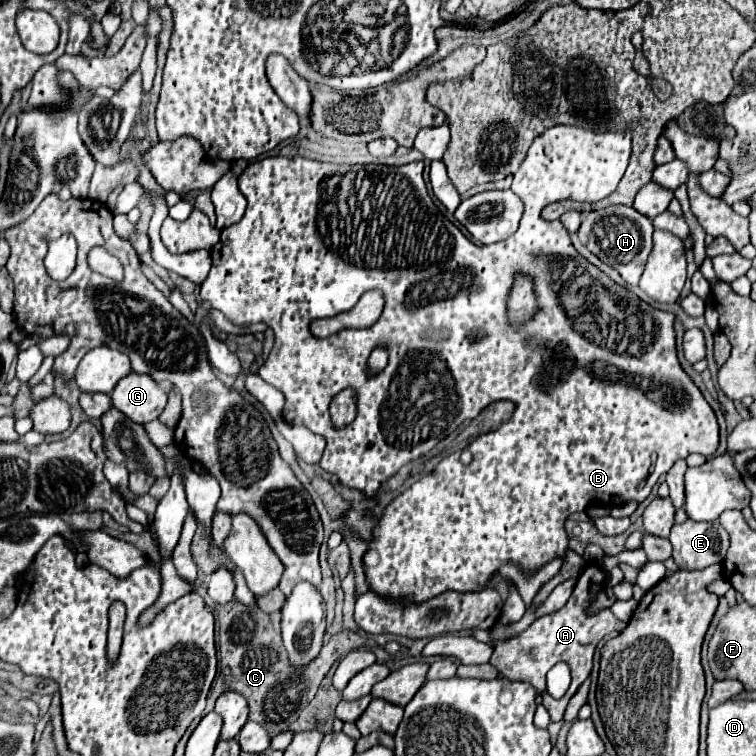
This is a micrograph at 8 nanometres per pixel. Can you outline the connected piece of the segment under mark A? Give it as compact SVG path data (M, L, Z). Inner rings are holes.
M588 563L586 569L582 571L574 591L572 591L572 597L568 599L568 603L560 611L538 617L524 633L512 637L510 645L495 645L493 648L489 663L498 669L498 673L502 677L506 677L510 681L526 681L534 689L538 689L540 695L542 695L542 705L550 713L550 721L562 721L562 715L564 715L564 709L566 709L570 697L576 693L576 689L590 675L592 655L594 655L598 641L604 635L608 635L612 631L622 631L626 627L626 623L616 621L614 615L608 609L588 613L588 603L594 601L594 595L598 595L598 591L604 589L604 583L606 583L606 573L600 569L600 565ZM558 661L566 661L570 665L572 683L570 683L570 689L566 691L566 695L562 699L552 699L546 693L546 673Z

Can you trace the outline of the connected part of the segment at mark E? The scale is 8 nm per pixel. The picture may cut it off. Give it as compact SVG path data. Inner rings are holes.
M688 519L686 523L672 527L670 543L674 547L672 557L678 569L694 571L722 563L730 539L726 529L722 529L718 521L698 523Z

